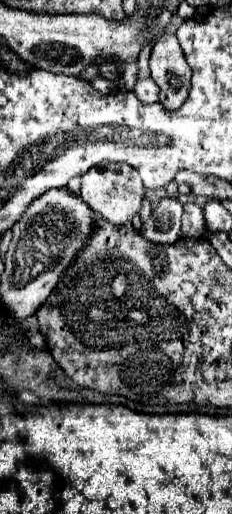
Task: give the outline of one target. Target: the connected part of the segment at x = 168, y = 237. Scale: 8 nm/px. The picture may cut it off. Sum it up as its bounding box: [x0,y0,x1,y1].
[142,198,182,244]

